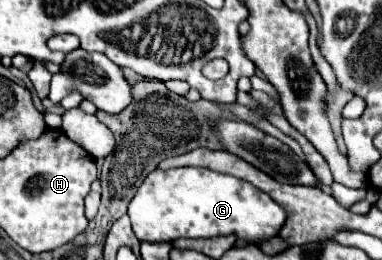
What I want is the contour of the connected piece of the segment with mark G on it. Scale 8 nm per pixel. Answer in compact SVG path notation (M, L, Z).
M171 168L147 174L129 204L129 218L135 236L149 242L223 234L237 234L249 242L259 242L275 236L287 216L265 192L245 180L205 168Z

